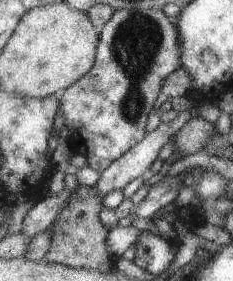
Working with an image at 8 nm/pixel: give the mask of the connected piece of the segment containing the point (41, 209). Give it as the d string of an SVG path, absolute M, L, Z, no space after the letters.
M65 188L62 193L57 193L57 195L39 197L23 216L20 232L30 238L43 233L57 213L61 211L63 201L67 201L69 195L71 195L71 190Z

